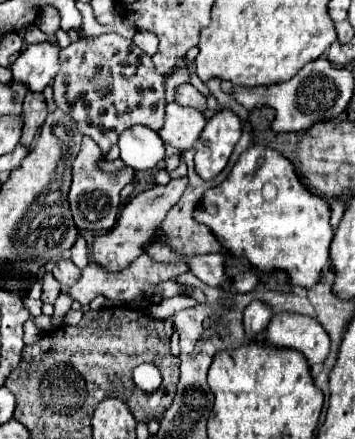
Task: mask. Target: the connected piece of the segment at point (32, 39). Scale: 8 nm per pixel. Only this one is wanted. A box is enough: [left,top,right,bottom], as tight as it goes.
[25,24,57,45]

